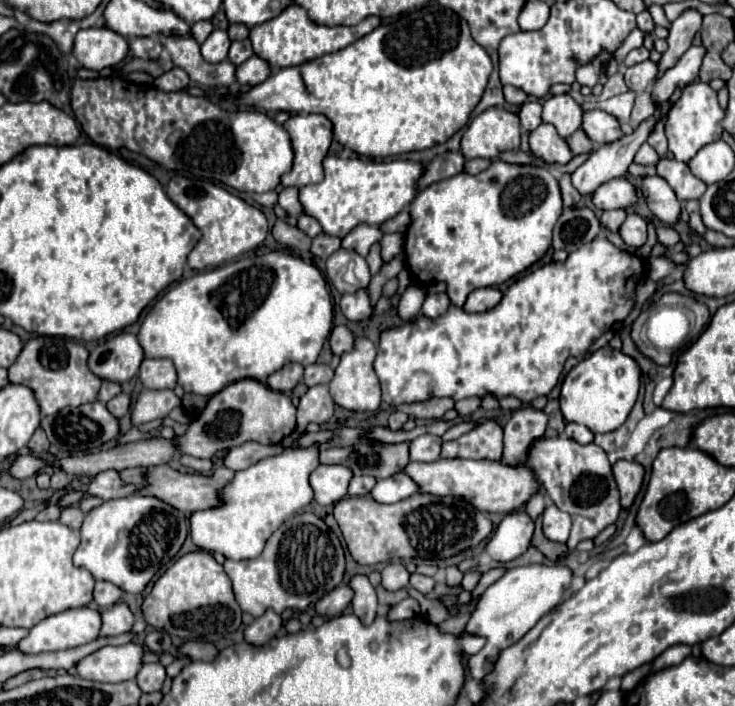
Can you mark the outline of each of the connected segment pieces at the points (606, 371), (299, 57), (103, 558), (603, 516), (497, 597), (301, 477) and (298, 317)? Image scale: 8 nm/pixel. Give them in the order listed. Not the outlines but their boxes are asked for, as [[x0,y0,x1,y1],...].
[[560,346,640,432],[250,4,382,70],[74,496,188,594],[528,436,620,550],[466,564,572,680],[190,448,318,560],[138,252,332,396]]

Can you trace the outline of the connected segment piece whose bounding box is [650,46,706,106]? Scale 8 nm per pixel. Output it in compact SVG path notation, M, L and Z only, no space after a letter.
M690 46L672 68L668 68L660 78L654 80L650 96L656 106L662 102L668 102L676 88L688 86L698 76L704 52L706 50L702 46Z

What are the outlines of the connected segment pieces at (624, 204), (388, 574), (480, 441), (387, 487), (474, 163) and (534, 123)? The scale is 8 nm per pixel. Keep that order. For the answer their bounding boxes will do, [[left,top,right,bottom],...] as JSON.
[[594,178,638,210],[382,564,408,592],[442,420,502,458],[370,472,420,504],[464,158,492,174],[518,102,542,130]]

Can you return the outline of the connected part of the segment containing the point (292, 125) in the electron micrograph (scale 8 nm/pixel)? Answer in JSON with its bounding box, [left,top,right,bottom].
[282,114,334,186]

